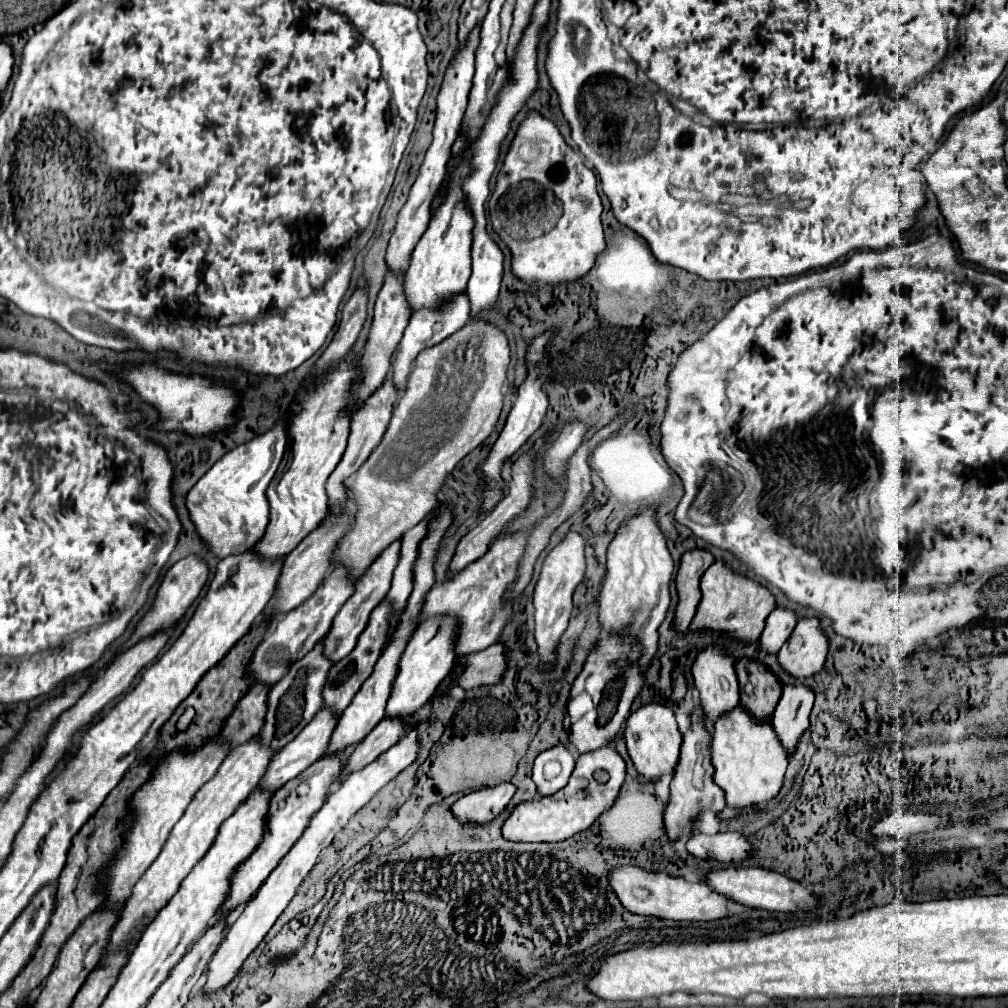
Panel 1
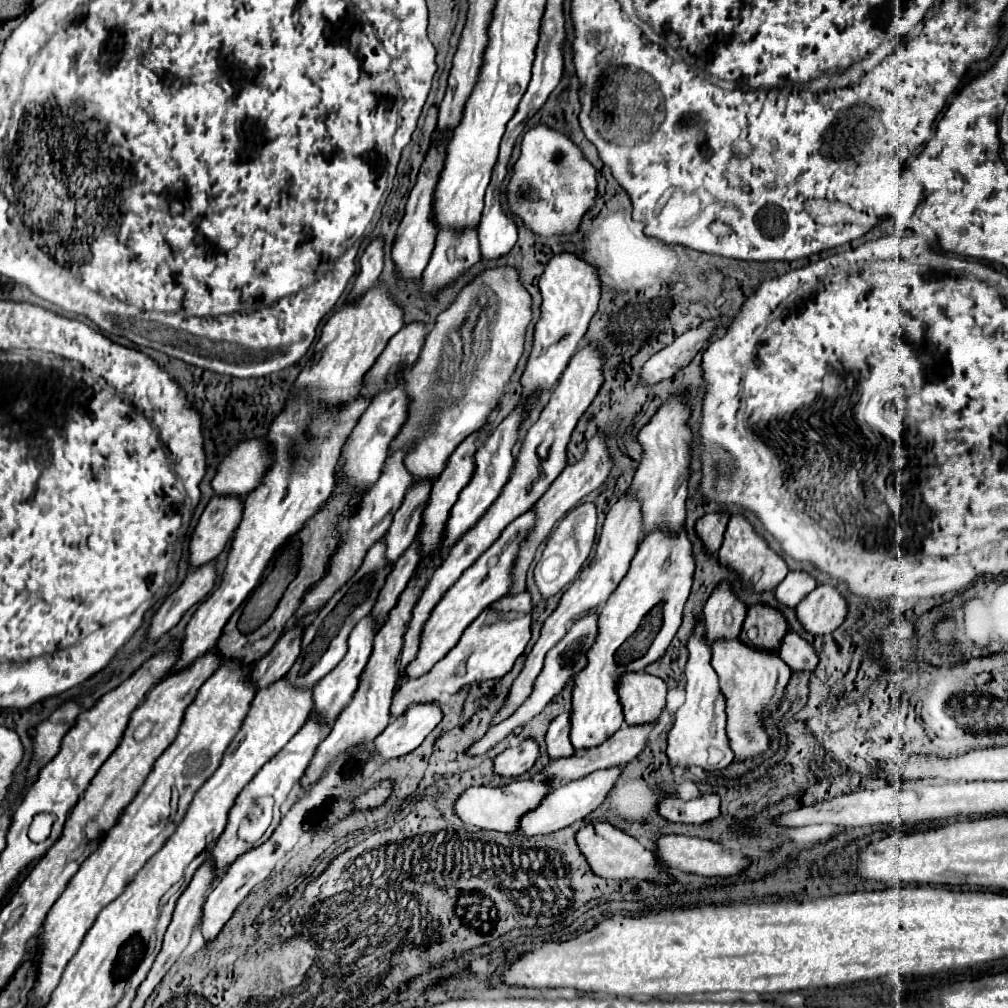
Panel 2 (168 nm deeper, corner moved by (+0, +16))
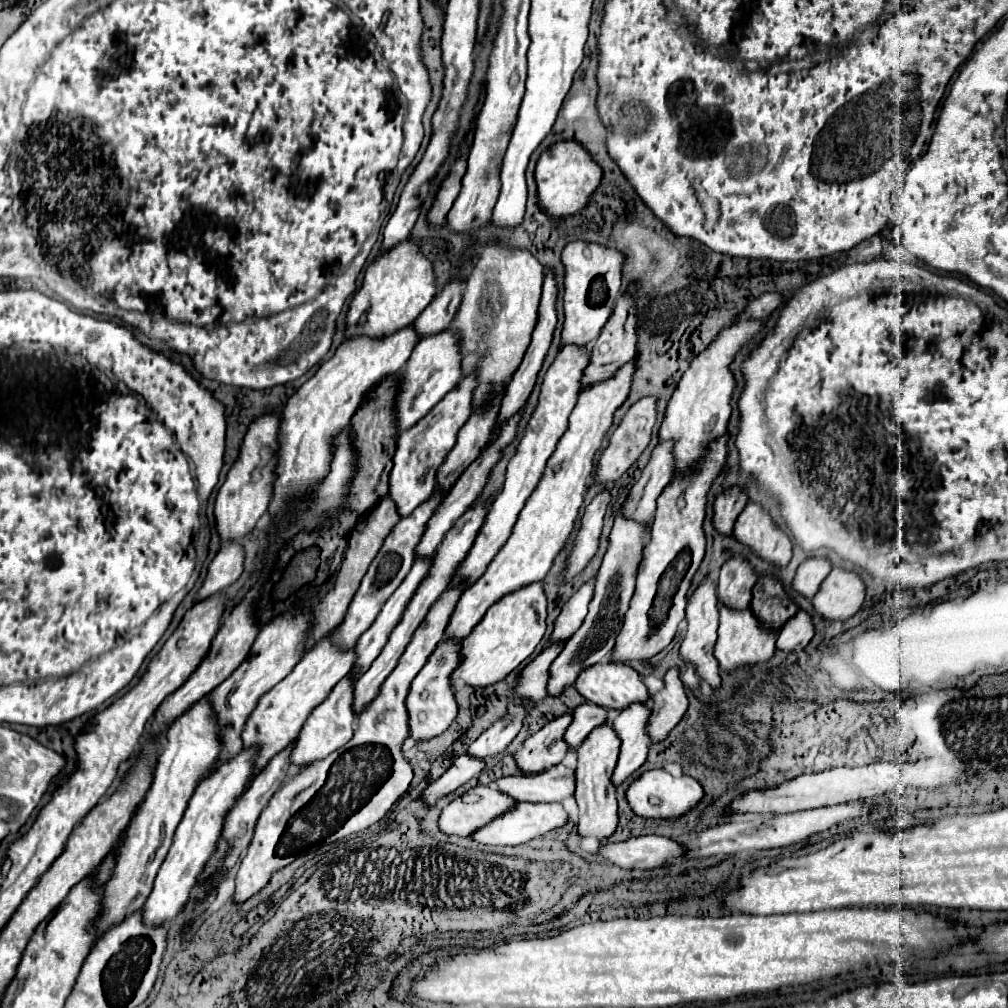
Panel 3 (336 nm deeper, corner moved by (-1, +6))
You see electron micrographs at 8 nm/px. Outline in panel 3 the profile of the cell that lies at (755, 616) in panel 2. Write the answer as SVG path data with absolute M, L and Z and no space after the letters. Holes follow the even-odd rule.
M762 576L752 590L750 610L762 626L778 632L798 612L798 606L788 598L778 580Z

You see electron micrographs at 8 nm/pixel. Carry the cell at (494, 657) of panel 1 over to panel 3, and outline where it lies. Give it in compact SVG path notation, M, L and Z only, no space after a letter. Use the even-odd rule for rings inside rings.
M532 584L506 598L498 600L494 606L488 608L486 616L476 624L472 634L462 642L460 650L460 664L450 674L452 686L462 680L466 686L472 688L486 688L500 680L504 680L520 662L524 662L546 632L546 596L542 592L542 584Z

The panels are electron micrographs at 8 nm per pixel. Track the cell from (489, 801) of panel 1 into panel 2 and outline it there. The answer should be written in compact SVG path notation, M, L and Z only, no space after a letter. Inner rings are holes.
M527 738L519 746L507 748L495 758L495 772L501 776L519 776L531 770L537 758L539 758L539 742Z

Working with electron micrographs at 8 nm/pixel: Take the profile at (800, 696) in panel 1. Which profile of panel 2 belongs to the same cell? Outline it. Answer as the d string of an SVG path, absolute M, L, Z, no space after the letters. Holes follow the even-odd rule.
M791 630L783 636L779 656L789 664L791 670L801 670L803 674L811 672L817 666L815 648L797 632L791 632Z

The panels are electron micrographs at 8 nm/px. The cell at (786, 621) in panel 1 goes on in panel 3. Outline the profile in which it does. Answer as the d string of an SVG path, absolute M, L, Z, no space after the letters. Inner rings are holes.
M810 558L802 562L792 580L792 590L804 598L814 598L824 578L830 574L830 562L824 558Z

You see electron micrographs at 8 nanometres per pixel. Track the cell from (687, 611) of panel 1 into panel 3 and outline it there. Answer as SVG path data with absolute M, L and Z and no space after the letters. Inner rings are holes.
M730 488L724 494L720 494L712 506L714 508L714 518L712 518L714 530L724 536L730 536L734 522L744 510L744 506L746 506L746 496L740 488Z

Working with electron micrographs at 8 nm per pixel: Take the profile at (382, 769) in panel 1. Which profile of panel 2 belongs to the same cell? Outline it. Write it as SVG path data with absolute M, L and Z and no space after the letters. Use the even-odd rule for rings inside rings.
M439 702L413 704L405 714L393 718L387 728L377 736L375 752L385 760L413 752L425 736L443 720Z

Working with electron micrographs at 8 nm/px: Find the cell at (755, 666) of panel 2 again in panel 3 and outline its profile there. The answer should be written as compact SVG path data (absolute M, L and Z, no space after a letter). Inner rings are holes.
M720 608L720 626L718 626L718 642L714 648L714 656L724 672L736 672L742 666L770 662L776 656L776 632L770 632L760 626L760 622L748 610L734 612L728 608Z

